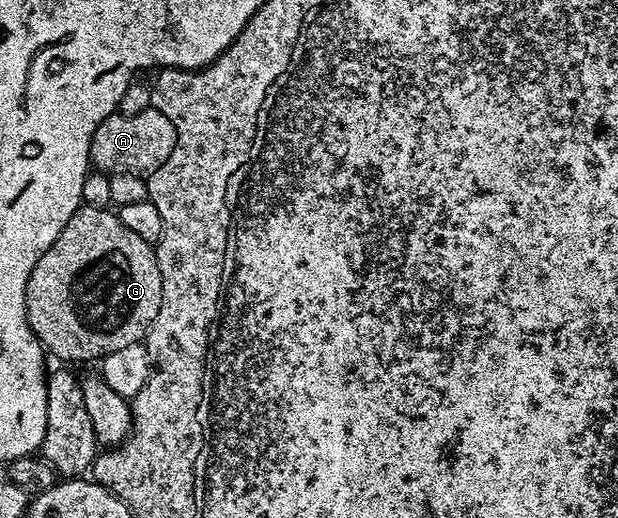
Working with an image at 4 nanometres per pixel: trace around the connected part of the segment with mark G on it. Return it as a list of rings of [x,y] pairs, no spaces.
[[[83,205],[68,217],[68,225],[60,229],[60,237],[36,261],[36,269],[32,269],[26,286],[26,316],[43,348],[53,358],[55,355],[63,359],[66,362],[63,364],[74,365],[70,363],[100,361],[108,353],[116,353],[116,349],[142,343],[152,321],[156,321],[156,313],[160,313],[161,300],[162,274],[155,244],[132,233],[113,210]]]

